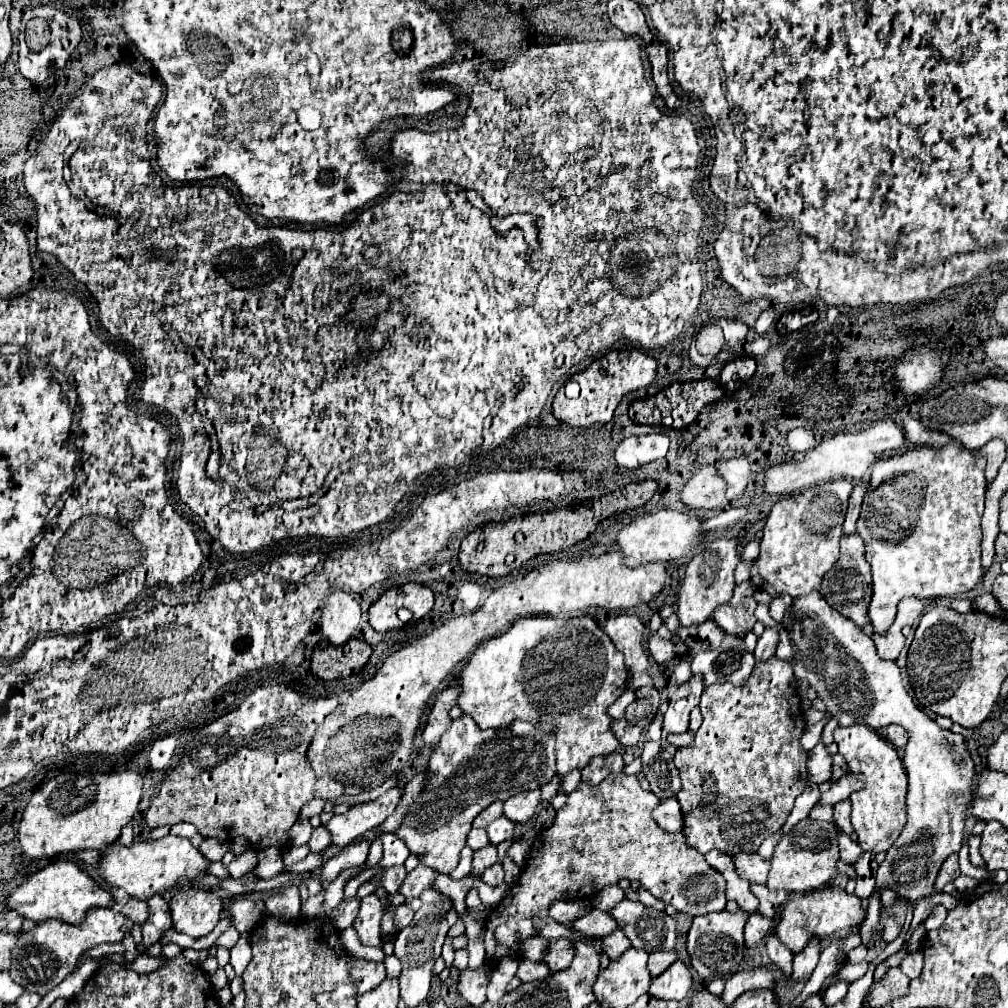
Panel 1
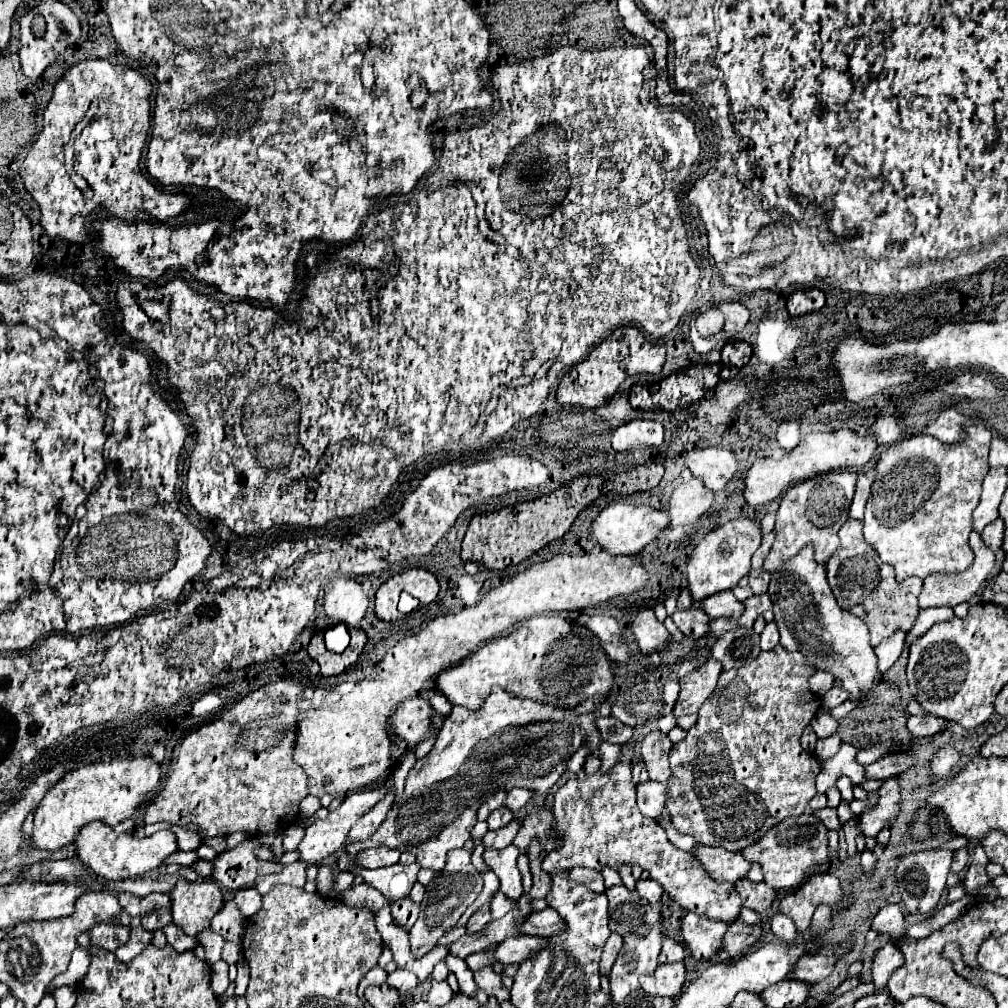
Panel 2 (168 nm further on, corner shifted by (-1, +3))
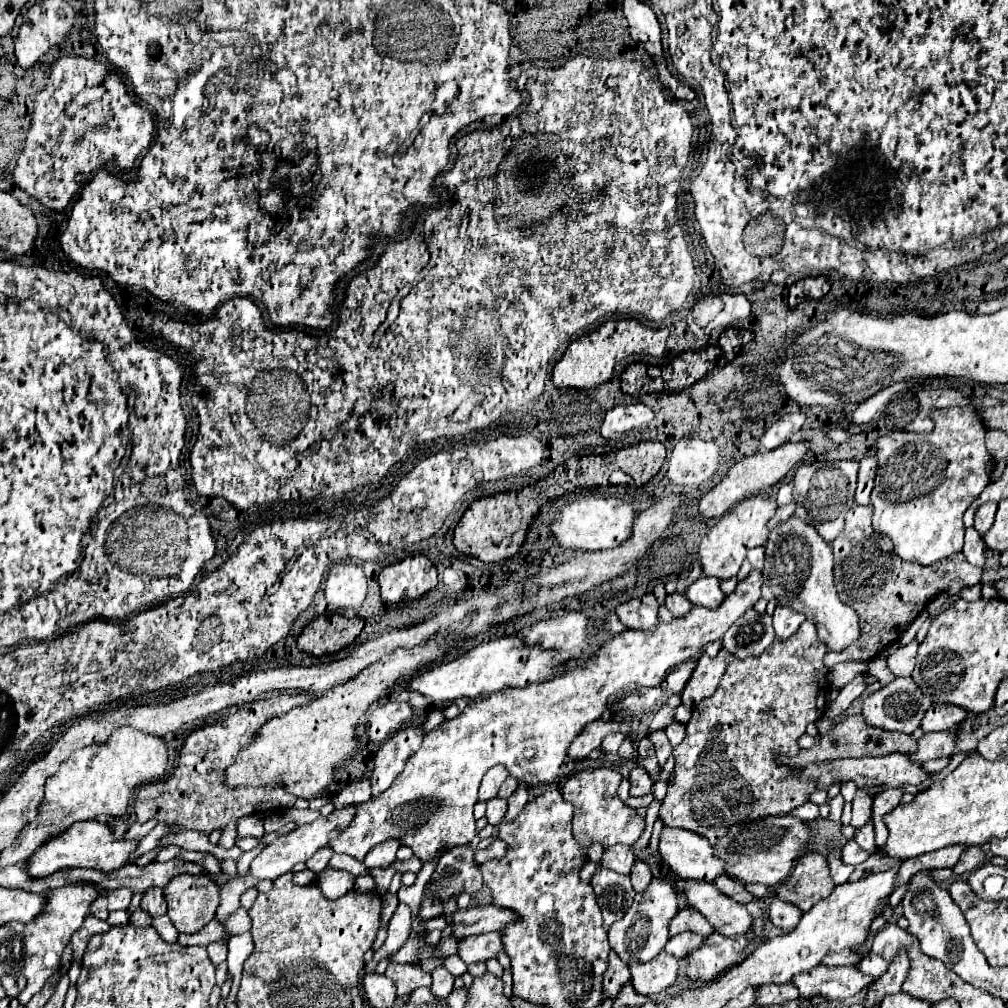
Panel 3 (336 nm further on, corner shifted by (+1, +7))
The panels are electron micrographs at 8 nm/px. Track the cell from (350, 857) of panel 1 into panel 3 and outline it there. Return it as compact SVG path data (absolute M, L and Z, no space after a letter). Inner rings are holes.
M415 722L381 744L373 760L371 796L379 796L379 792L385 792L391 786L395 776L399 776L399 772L403 770L403 764L407 764L407 760L421 746L421 738L423 738L421 722Z

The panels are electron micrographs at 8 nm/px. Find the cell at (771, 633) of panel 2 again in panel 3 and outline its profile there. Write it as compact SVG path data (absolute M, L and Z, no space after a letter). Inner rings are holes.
M777 606L773 612L773 628L775 628L775 636L781 640L787 640L801 624L803 624L803 614L801 612L793 612L789 608L781 608Z

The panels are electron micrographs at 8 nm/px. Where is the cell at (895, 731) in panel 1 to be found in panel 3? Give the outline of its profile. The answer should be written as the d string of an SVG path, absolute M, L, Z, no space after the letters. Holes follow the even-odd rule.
M933 704L923 716L923 732L949 732L959 722L967 718L963 708L955 708L951 704Z

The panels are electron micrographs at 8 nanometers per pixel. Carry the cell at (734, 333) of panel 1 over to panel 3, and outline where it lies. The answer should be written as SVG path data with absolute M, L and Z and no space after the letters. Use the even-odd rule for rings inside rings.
M722 294L721 299L724 303L724 310L732 313L735 321L748 318L751 314L751 303L745 294Z

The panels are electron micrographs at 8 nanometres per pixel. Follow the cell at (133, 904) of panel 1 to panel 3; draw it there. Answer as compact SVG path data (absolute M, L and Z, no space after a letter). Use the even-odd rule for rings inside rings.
M119 888L119 890L113 890L109 896L107 896L107 910L109 912L115 912L115 910L127 910L129 902L131 902L131 896L133 892L129 888Z

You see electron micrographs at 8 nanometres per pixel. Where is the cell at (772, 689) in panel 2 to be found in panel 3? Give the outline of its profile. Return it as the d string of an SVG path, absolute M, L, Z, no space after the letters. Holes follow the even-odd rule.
M805 620L791 638L775 640L761 656L745 660L733 658L727 664L715 694L693 708L685 740L673 748L675 768L659 810L665 826L691 830L705 836L711 846L715 846L727 834L727 828L735 824L747 824L763 816L783 816L809 802L809 794L817 784L813 780L805 780L801 768L783 766L779 758L797 756L803 750L799 746L799 738L805 734L807 724L823 716L829 690L825 686L825 652L827 648L817 640L815 626Z

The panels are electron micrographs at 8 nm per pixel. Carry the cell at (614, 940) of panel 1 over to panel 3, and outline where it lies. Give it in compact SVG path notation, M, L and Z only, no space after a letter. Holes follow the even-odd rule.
M611 950L611 956L607 960L607 972L603 974L603 992L605 998L615 998L621 984L625 984L631 978L631 972L627 968L627 964L623 964L619 960L619 956Z

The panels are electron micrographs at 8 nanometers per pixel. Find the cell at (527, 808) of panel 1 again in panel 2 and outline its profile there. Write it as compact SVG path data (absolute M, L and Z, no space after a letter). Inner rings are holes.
M513 788L507 792L507 798L505 798L505 806L511 810L511 812L519 812L523 806L527 806L527 802L531 800L533 792L529 792L527 788Z

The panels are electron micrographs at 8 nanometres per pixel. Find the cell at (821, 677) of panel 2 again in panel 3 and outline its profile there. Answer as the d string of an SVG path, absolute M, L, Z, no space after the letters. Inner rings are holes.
M853 506L845 516L845 530L831 544L835 554L835 584L841 586L839 598L859 614L861 638L855 642L855 646L849 646L843 652L827 652L823 664L829 670L837 662L869 660L877 656L893 640L901 638L901 632L937 594L949 588L951 580L959 578L965 586L975 586L981 582L983 568L971 566L961 552L929 566L899 560L893 554L891 540L871 528L871 514L871 506Z

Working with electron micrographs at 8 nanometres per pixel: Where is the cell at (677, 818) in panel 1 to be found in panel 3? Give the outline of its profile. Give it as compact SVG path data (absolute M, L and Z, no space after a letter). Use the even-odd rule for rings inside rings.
M635 766L631 770L629 782L631 782L631 796L645 796L653 790L653 780L643 766Z

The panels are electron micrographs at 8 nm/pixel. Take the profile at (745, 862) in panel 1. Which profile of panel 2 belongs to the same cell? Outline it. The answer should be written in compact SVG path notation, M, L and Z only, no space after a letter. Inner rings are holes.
M697 842L689 854L717 882L741 880L747 876L747 872L751 868L751 864L739 852L729 852L729 850L717 848L717 846L705 846L705 844Z

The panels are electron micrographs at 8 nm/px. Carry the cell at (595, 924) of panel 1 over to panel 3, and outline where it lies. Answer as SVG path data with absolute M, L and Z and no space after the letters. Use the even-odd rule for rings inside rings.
M469 906L467 910L455 910L453 916L453 936L467 938L485 932L503 932L503 926L515 924L515 912L499 906Z

